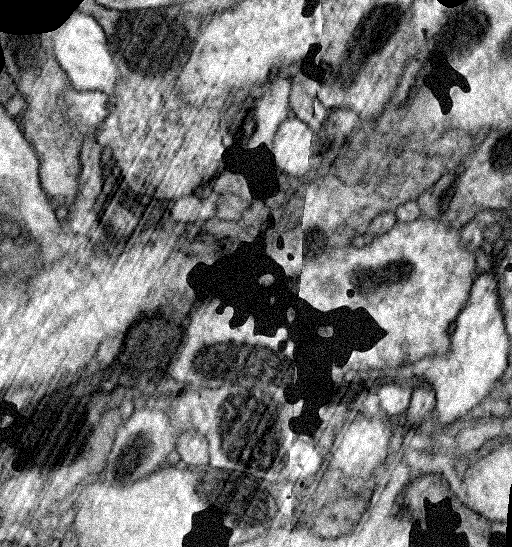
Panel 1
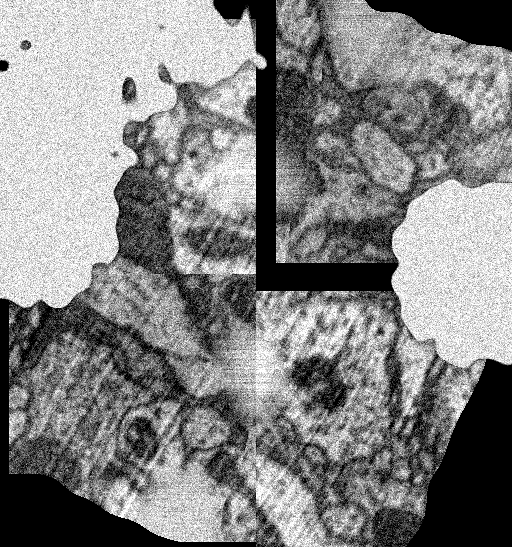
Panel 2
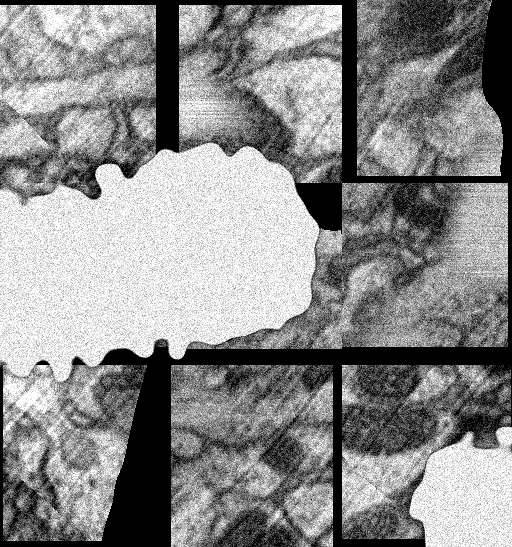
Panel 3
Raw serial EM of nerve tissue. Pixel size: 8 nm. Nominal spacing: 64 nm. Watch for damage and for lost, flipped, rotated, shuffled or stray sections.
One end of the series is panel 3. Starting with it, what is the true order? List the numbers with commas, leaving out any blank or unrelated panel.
3, 1, 2

